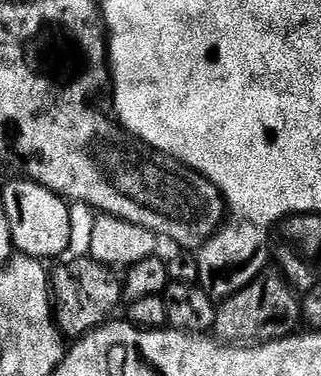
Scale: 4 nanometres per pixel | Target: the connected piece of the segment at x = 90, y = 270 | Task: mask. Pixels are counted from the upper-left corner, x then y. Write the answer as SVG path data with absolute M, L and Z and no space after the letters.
M91 256L83 257L69 257L64 260L69 262L61 261L61 266L57 270L53 269L50 274L56 325L72 340L82 338L104 325L115 315L112 313L115 312L116 305L121 305L122 302L121 275L113 267L95 262Z

